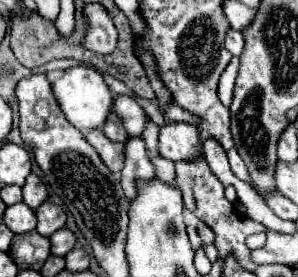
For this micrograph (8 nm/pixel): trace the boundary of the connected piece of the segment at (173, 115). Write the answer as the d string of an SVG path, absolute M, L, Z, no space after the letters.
M169 105L167 107L165 121L183 121L183 123L191 123L193 127L197 127L197 123L199 123L197 115L191 115L189 111L183 111L183 107L179 107L179 105Z

